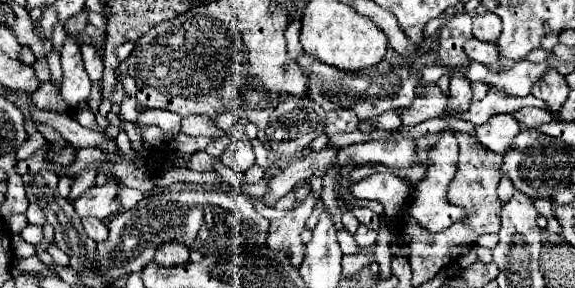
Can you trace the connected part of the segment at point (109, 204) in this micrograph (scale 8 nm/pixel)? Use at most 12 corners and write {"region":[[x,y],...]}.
{"region":[[117,185],[93,187],[73,201],[79,219],[103,221],[121,209]]}

